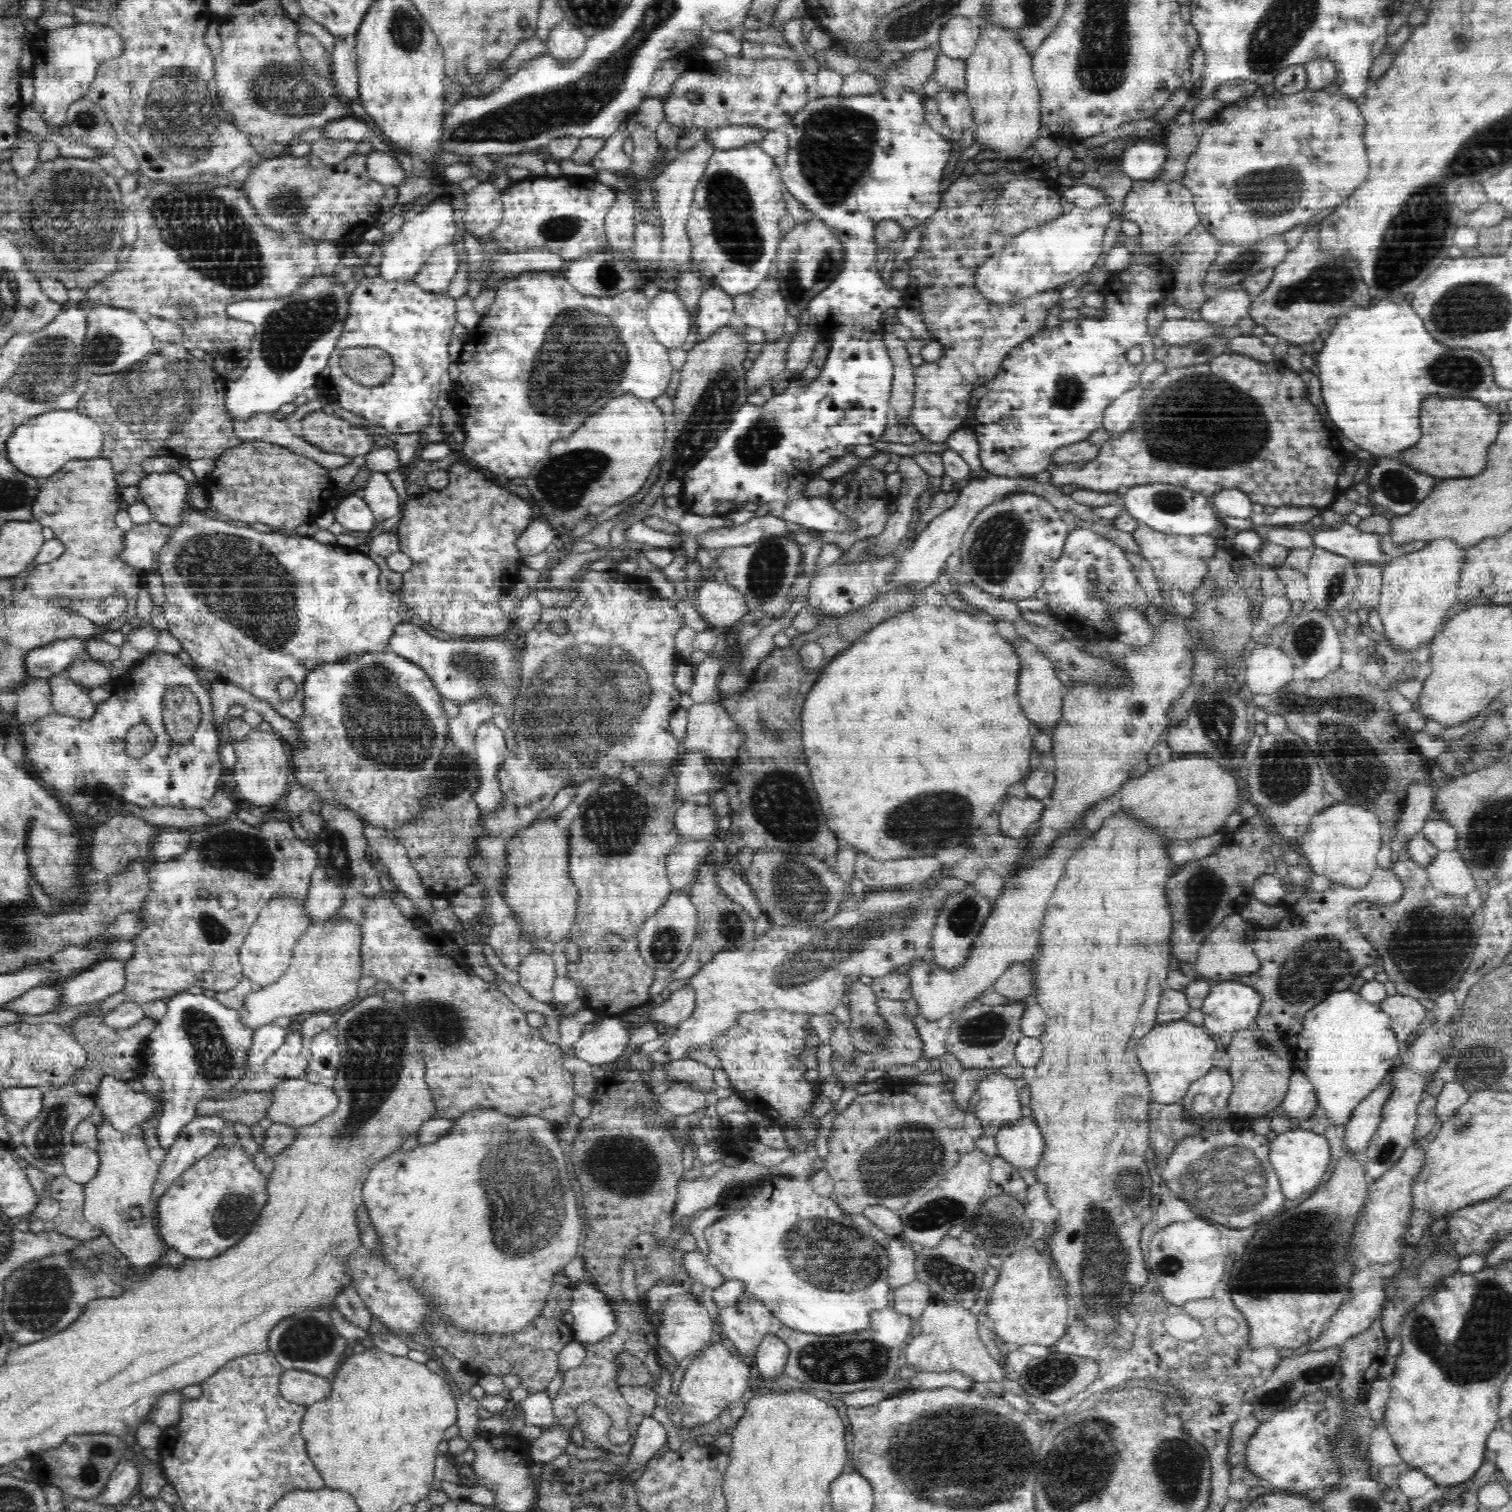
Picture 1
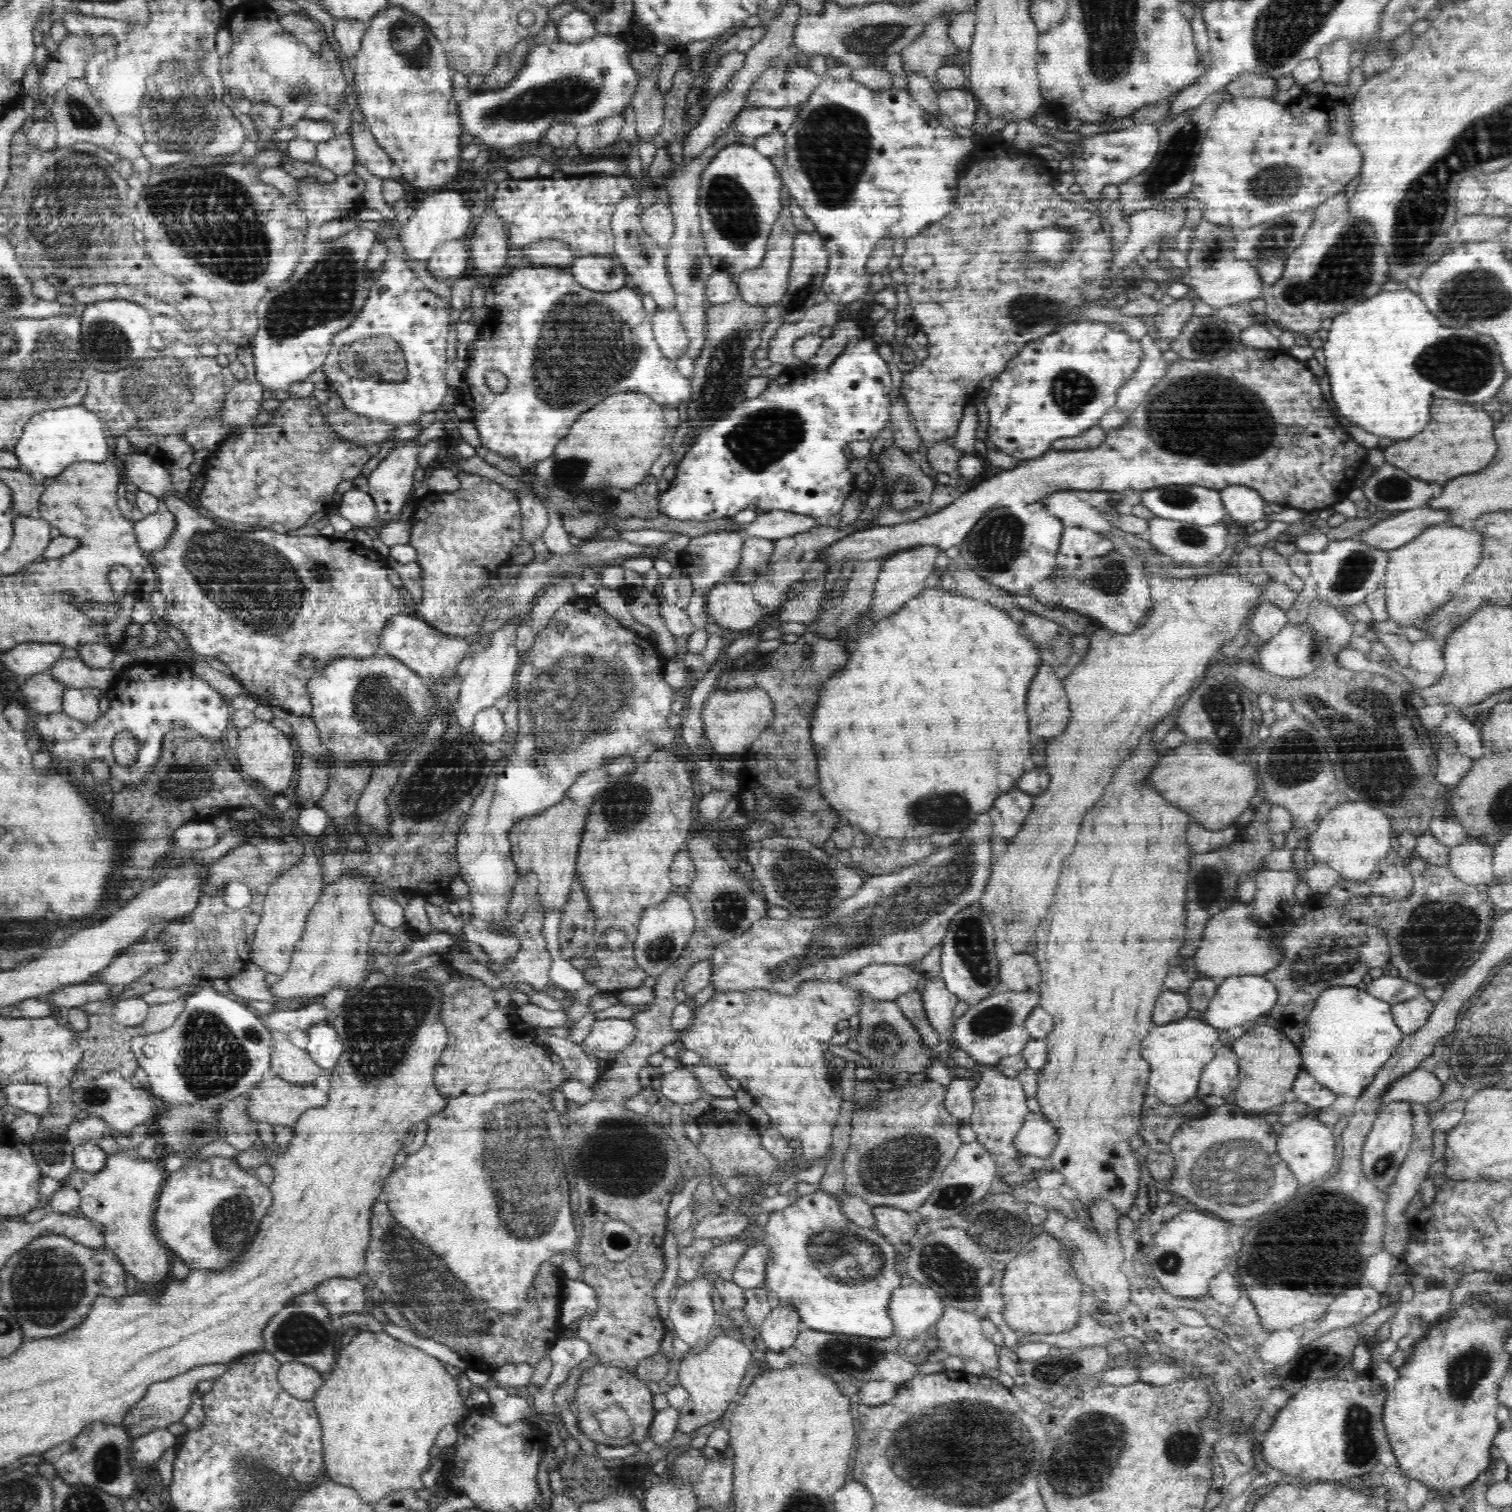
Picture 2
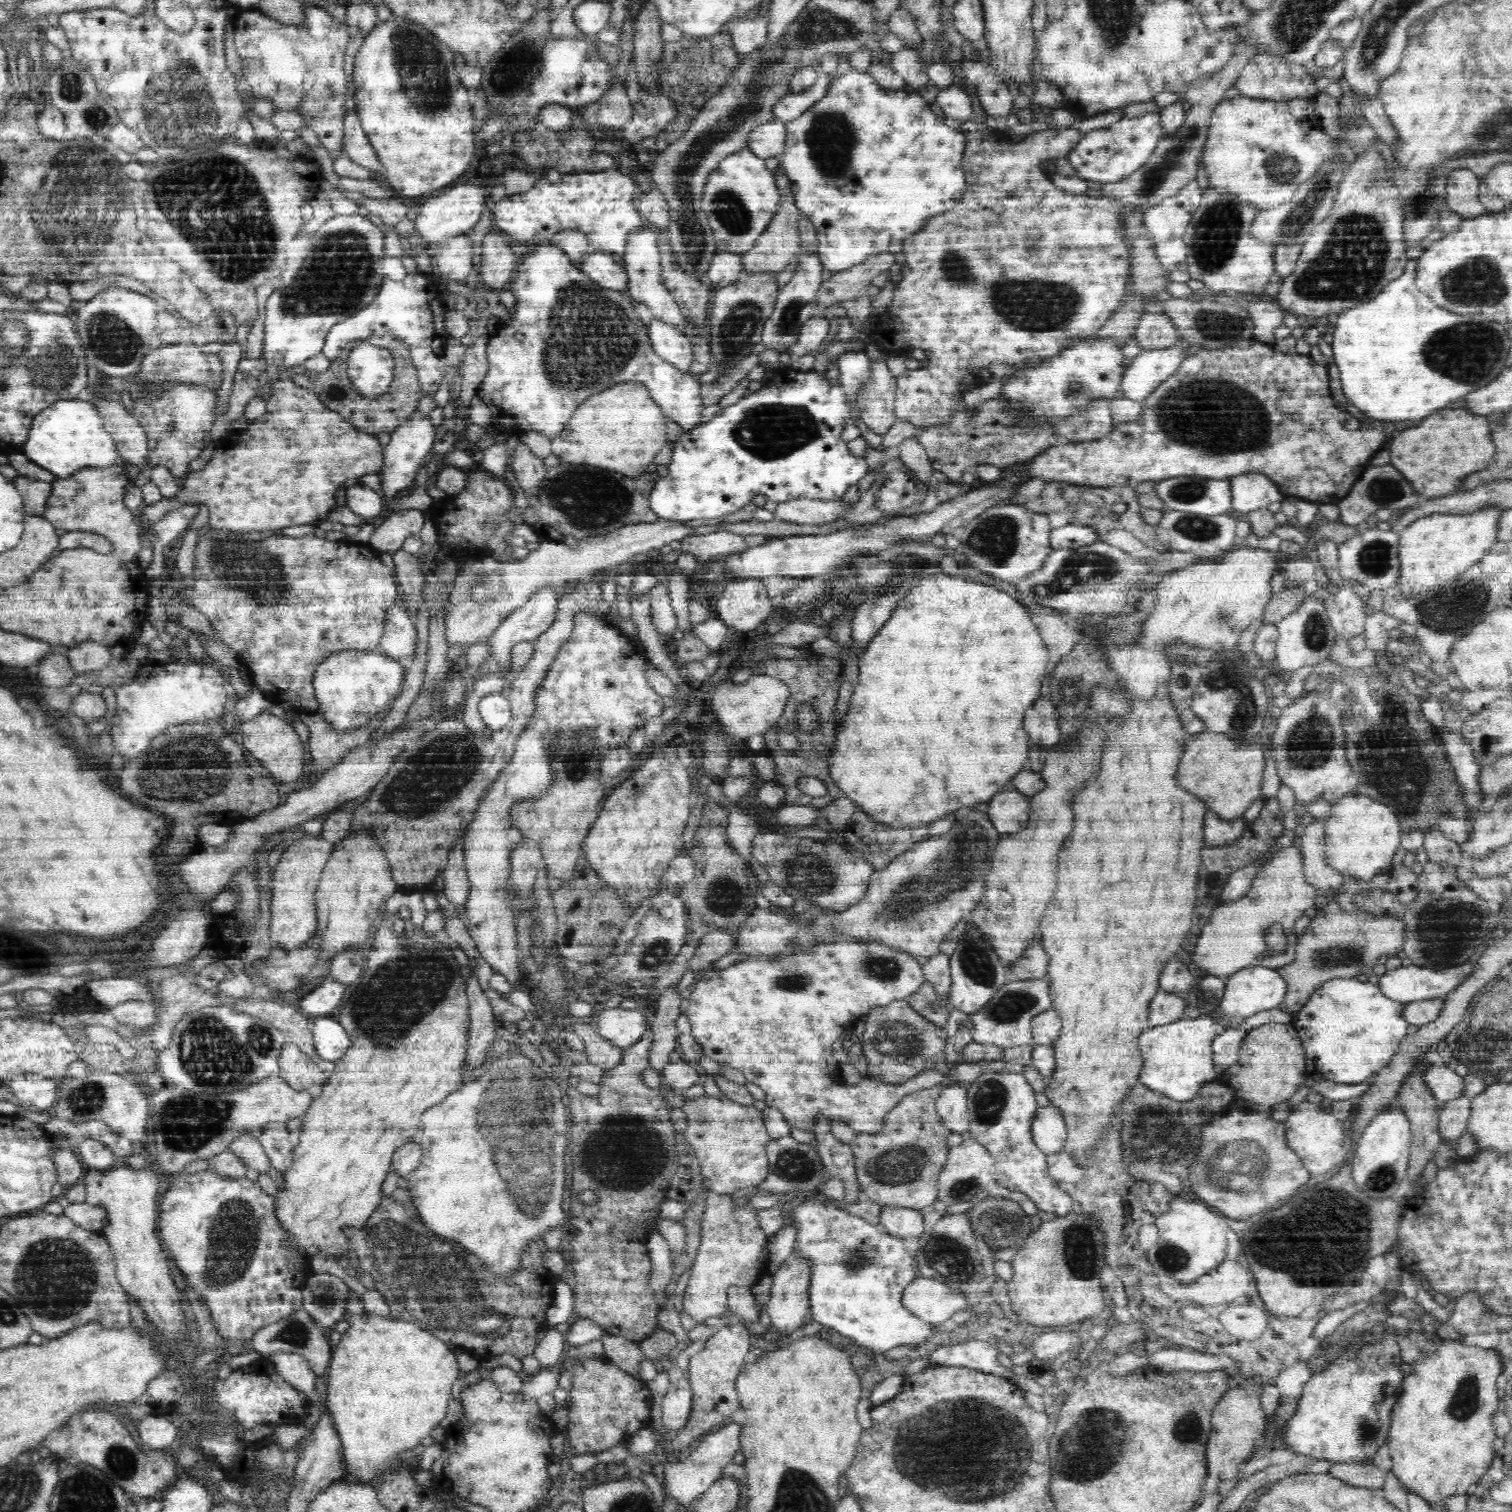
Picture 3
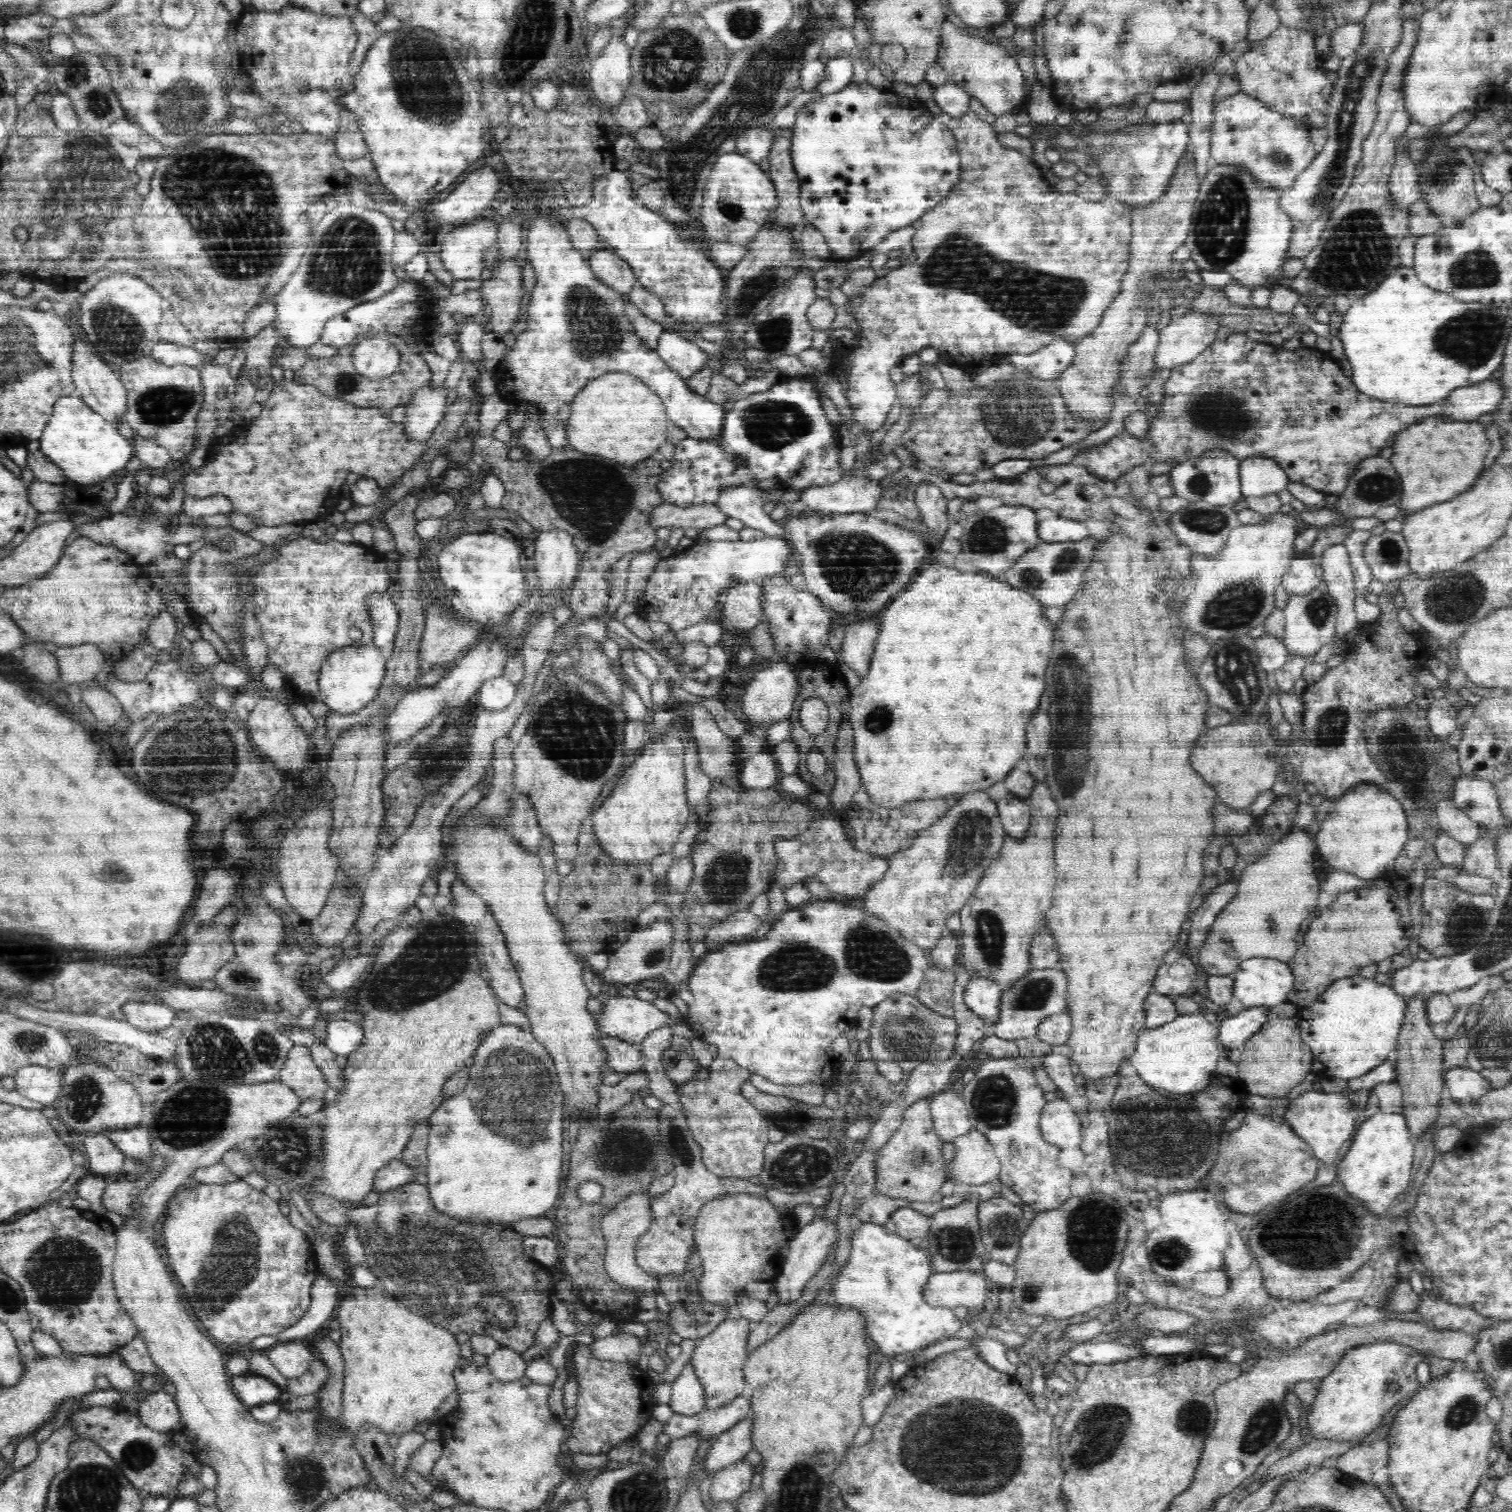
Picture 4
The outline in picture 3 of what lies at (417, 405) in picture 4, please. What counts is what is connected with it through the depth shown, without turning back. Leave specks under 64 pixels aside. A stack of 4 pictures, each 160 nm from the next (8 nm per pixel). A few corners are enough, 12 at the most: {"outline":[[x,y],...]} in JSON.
{"outline":[[418,410],[391,433],[381,494],[390,504],[416,480],[436,431]]}

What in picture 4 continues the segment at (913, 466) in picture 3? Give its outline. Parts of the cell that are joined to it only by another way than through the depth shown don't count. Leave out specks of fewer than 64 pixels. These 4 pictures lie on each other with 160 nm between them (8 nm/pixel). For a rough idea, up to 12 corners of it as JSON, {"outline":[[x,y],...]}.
{"outline":[[930,481],[917,486],[913,499],[924,526],[945,536],[948,500]]}

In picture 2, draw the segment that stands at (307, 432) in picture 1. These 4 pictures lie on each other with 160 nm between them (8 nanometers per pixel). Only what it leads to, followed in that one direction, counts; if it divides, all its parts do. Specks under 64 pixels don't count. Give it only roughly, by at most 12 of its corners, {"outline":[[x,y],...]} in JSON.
{"outline":[[333,394],[320,404],[341,440],[383,444],[396,425],[352,412]]}

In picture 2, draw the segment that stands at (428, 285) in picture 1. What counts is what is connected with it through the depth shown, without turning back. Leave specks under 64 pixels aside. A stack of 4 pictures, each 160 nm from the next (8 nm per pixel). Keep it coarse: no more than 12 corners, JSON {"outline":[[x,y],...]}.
{"outline":[[462,240],[434,250],[427,269],[437,281],[450,283],[469,272]]}

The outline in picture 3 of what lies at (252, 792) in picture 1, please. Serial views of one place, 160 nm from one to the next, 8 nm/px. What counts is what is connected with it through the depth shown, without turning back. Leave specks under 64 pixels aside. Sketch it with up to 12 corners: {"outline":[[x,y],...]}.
{"outline":[[264,712],[237,733],[250,756],[284,785],[304,772],[304,744]]}

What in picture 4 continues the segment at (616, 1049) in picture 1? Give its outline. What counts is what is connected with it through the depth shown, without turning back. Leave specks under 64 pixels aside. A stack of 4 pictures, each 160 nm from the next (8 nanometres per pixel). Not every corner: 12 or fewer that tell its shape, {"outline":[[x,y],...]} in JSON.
{"outline":[[614,996],[600,1010],[606,1036],[641,1043],[672,1019],[654,1003]]}

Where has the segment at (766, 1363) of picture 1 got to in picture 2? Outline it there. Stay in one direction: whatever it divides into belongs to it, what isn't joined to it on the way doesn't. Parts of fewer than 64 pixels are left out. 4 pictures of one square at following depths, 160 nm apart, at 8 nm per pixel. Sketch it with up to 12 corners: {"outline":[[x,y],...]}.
{"outline":[[778,1305],[760,1326],[767,1350],[790,1348],[802,1330],[798,1308]]}

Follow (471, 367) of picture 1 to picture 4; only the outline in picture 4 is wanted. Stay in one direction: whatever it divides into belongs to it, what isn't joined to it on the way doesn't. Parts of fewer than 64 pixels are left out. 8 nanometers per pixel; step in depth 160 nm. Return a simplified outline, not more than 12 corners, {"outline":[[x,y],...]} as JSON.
{"outline":[[556,213],[530,220],[536,286],[494,371],[509,403],[559,416],[595,377],[628,372],[690,438],[721,438],[634,331]]}

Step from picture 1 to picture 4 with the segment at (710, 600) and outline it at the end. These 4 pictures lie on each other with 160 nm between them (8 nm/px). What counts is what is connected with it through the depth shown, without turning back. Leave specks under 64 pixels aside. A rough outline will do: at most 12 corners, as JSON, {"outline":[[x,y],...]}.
{"outline":[[728,586],[724,618],[750,631],[762,622],[762,587]]}

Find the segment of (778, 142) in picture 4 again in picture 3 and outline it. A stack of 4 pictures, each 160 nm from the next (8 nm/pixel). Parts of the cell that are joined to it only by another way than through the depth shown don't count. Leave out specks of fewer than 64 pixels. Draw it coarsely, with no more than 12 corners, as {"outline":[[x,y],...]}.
{"outline":[[774,171],[779,208],[743,254],[744,274],[778,277],[801,251],[789,178]]}

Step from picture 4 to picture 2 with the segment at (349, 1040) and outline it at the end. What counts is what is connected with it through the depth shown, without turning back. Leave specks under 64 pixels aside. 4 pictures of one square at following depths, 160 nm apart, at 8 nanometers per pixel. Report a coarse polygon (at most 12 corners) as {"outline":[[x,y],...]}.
{"outline":[[328,1021],[307,1029],[307,1053],[329,1073],[343,1049]]}

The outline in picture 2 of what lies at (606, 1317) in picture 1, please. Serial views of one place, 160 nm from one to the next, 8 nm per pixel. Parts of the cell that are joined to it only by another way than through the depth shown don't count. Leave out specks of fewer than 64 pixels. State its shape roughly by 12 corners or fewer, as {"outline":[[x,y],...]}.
{"outline":[[580,1279],[562,1282],[559,1322],[590,1317],[599,1304]]}

